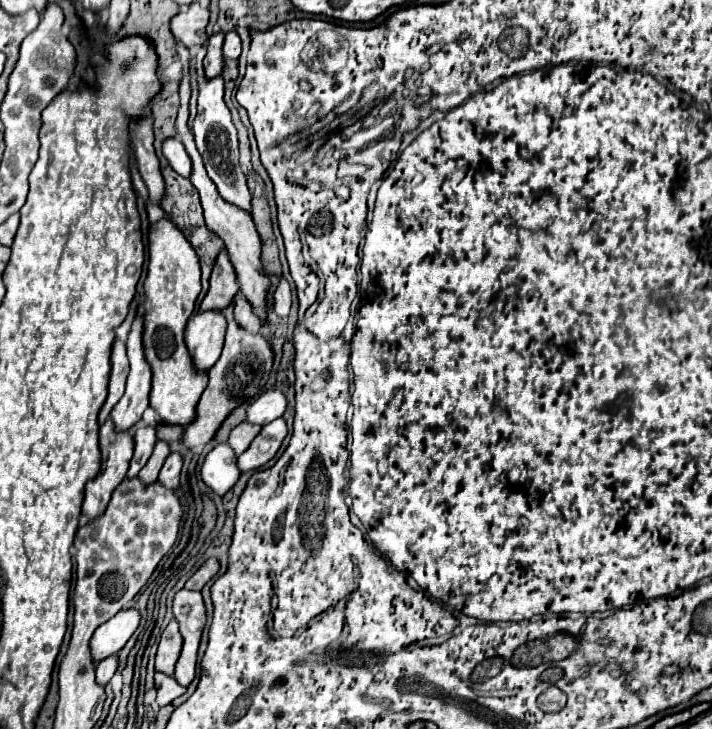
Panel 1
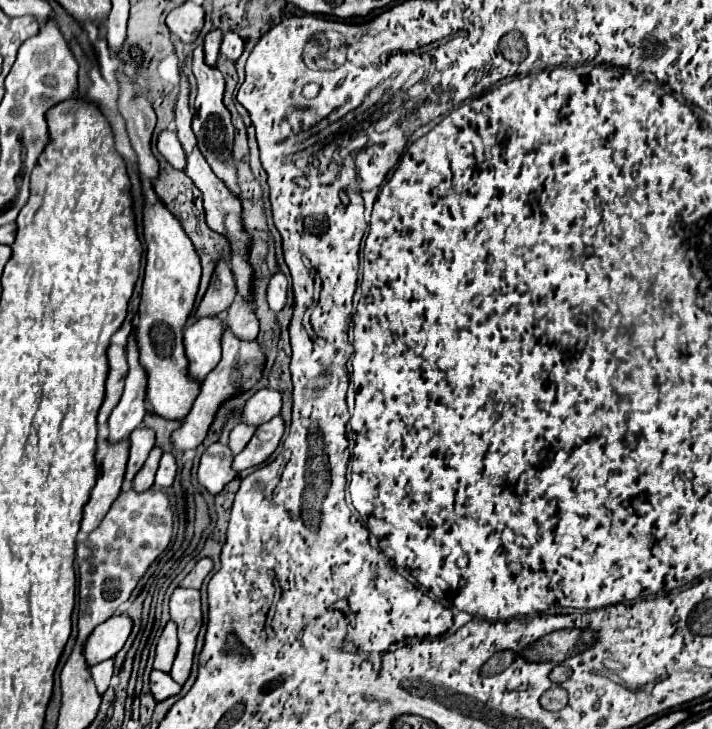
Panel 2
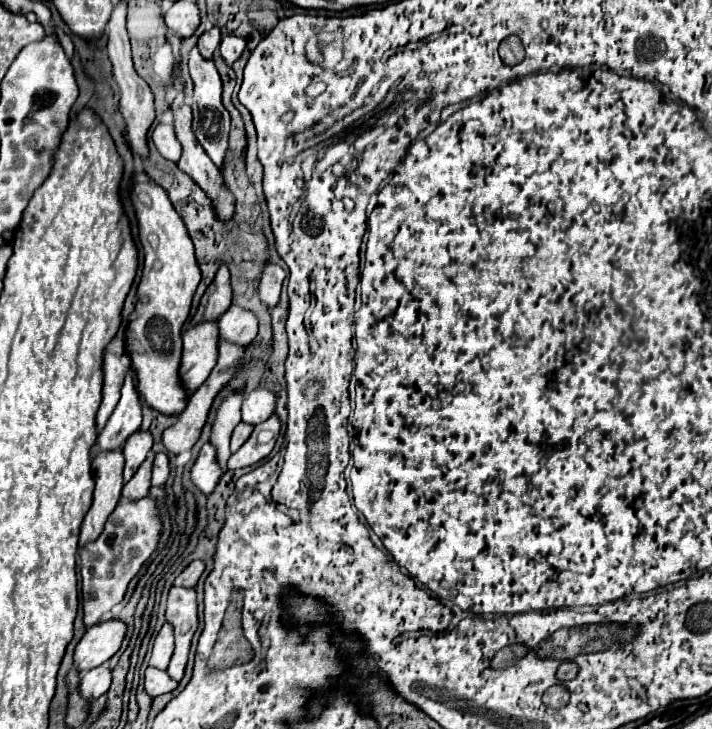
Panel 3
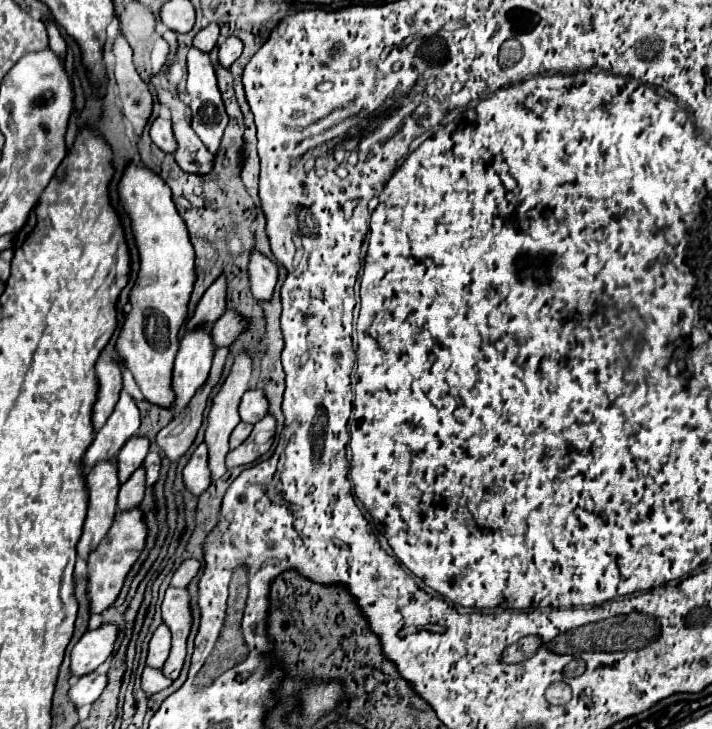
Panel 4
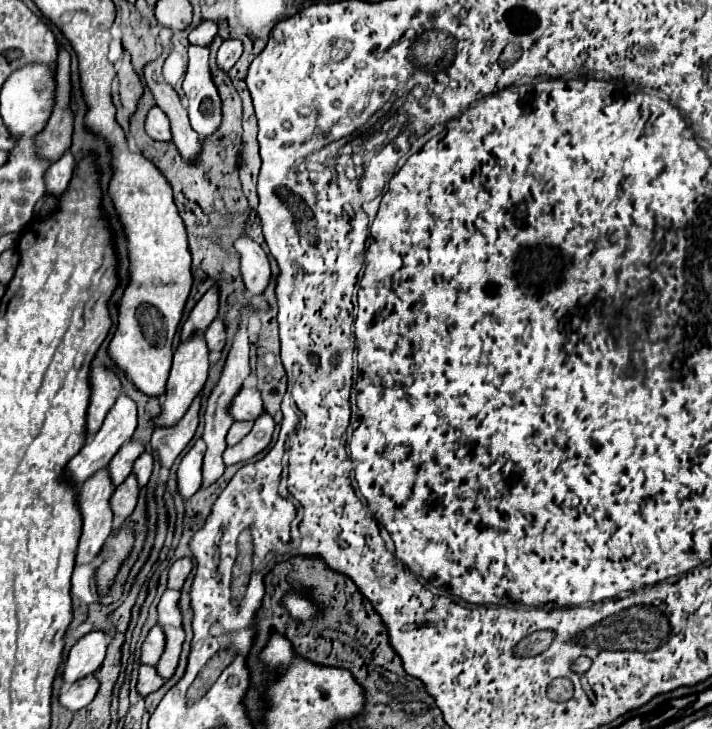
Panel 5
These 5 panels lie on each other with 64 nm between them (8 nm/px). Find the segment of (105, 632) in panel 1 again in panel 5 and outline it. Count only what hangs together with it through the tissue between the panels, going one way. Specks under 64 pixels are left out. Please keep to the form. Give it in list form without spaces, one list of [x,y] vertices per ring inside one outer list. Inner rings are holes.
[[[90,632],[82,636],[70,650],[70,656],[64,664],[62,678],[66,684],[72,684],[92,672],[98,670],[98,666],[104,660],[108,646],[108,636],[104,632]]]

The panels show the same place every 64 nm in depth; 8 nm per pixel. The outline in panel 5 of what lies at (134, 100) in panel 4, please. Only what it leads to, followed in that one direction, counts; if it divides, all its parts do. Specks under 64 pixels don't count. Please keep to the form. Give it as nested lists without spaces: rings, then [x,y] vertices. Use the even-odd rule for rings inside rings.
[[[126,52],[122,56],[122,64],[118,68],[118,82],[120,82],[120,98],[122,98],[122,104],[130,112],[134,112],[136,110],[136,100],[142,94],[142,84],[140,84],[138,74],[134,72],[134,68],[130,64],[130,56]]]

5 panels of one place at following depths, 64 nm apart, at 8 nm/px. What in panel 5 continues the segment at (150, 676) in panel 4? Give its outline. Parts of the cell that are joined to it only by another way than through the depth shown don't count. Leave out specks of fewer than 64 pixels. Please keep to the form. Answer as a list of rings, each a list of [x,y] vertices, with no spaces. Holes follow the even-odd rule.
[[[140,664],[140,668],[138,668],[138,684],[136,684],[136,692],[138,692],[142,698],[146,698],[150,692],[158,690],[162,684],[164,684],[164,680],[156,674],[156,668],[154,668],[154,666]]]

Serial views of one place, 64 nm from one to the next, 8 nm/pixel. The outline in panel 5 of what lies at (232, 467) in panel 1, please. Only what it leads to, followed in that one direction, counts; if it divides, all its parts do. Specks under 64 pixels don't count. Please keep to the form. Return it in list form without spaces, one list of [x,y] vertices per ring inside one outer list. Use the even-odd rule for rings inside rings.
[[[198,438],[178,466],[176,480],[178,480],[178,492],[180,492],[182,498],[190,498],[200,488],[200,482],[202,482],[202,472],[200,470],[202,470],[204,450],[206,450],[206,444],[204,444],[202,438]]]

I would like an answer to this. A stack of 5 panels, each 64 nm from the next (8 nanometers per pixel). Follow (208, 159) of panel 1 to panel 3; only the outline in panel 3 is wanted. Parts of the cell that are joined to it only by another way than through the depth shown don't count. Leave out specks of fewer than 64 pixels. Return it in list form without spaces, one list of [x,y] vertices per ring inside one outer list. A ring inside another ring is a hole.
[[[192,48],[190,50],[190,60],[188,60],[188,66],[190,66],[190,76],[192,76],[192,82],[194,82],[194,102],[192,102],[192,112],[194,112],[194,134],[198,138],[198,142],[202,144],[202,148],[206,150],[206,154],[212,158],[212,162],[216,166],[222,166],[222,160],[224,160],[224,154],[226,154],[226,148],[228,148],[228,130],[230,130],[230,114],[228,110],[224,108],[222,104],[222,82],[220,82],[220,76],[218,76],[218,70],[214,66],[212,60],[206,60],[200,56],[198,48]]]

